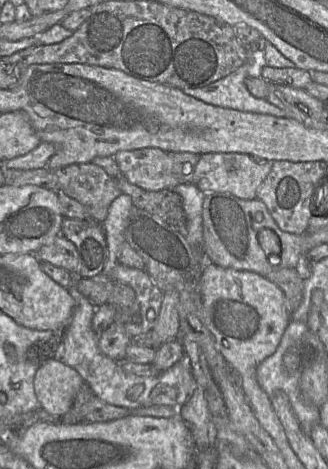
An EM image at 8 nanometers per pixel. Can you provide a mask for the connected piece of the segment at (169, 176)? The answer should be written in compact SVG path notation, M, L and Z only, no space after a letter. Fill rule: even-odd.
M159 148L119 151L113 155L121 175L144 190L174 189L182 183L173 174L169 152Z

